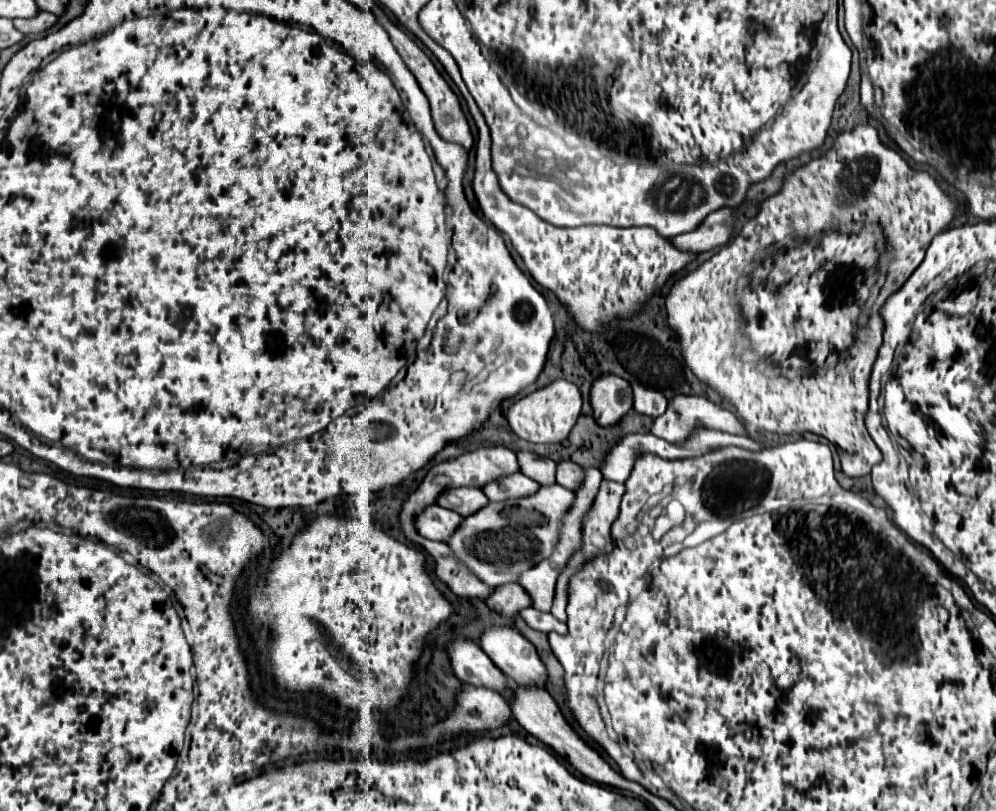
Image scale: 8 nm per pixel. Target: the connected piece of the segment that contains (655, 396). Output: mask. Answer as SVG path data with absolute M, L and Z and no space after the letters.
M636 381L630 383L632 391L634 391L634 409L638 413L644 413L644 415L650 415L650 417L658 417L666 411L668 407L668 399L660 393L660 391L654 391L654 389L648 389Z

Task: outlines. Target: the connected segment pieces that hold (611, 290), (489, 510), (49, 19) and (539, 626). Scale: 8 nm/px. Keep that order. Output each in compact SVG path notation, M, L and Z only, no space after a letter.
M476 105L470 109L478 127L476 165L472 189L484 217L502 233L506 233L514 249L524 259L536 283L550 289L574 315L574 321L586 331L600 331L616 317L634 315L634 311L658 289L664 281L694 259L694 253L676 249L668 239L656 235L650 227L610 227L582 225L574 229L554 227L542 221L530 209L512 203L500 189L498 177L490 165L490 131Z
M558 483L540 485L540 489L534 495L512 499L506 505L486 505L480 511L464 517L458 529L446 539L446 545L452 549L454 557L482 583L490 587L502 583L514 583L522 571L548 559L548 555L552 553L552 543L556 543L556 527L560 527L560 511L564 511L568 503L572 503L572 491L568 491L566 487L560 487Z
M38 11L38 15L34 15L32 19L12 19L14 27L20 29L24 35L28 33L42 33L48 27L52 27L56 23L56 15L48 13L48 11Z
M526 607L520 611L520 617L536 631L542 631L542 633L550 633L550 631L556 631L556 633L566 633L566 623L558 621L554 615L550 613L542 613L542 611L536 611L534 607Z

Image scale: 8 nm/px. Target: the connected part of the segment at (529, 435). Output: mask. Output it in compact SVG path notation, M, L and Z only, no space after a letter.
M556 379L546 387L536 389L526 397L514 401L506 411L506 419L512 431L520 439L526 439L532 443L558 443L568 437L572 425L580 415L580 407L582 407L582 397L578 387L566 379Z

